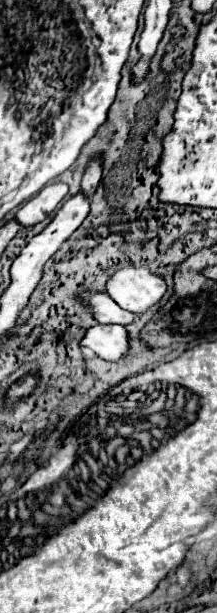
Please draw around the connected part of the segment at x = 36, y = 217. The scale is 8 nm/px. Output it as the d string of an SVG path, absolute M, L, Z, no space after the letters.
M53 181L49 185L45 185L35 197L31 197L19 211L17 211L17 221L23 227L35 225L39 221L43 221L59 203L61 199L67 195L67 185L61 181Z

